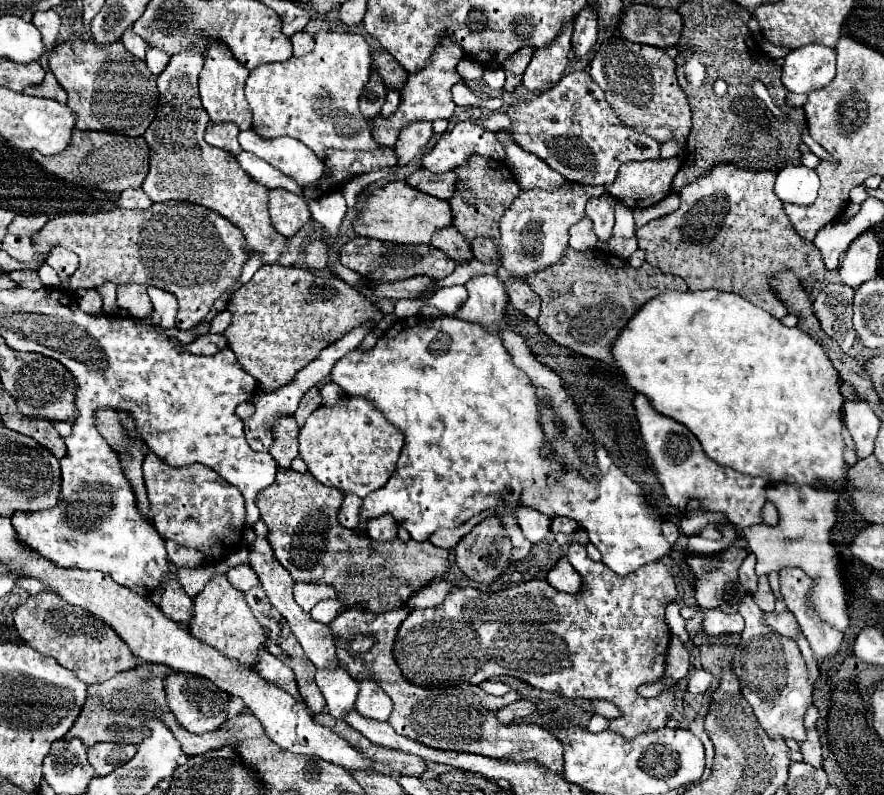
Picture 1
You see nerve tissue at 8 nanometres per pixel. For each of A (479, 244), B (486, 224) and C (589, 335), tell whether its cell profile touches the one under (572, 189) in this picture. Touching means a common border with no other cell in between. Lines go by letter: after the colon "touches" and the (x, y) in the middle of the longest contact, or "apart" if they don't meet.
A: touches (497, 246)
B: touches (504, 212)
C: touches (547, 266)

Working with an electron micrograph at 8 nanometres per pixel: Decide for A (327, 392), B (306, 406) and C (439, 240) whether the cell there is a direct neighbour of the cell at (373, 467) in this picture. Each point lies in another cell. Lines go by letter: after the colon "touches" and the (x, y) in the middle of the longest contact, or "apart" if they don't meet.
A: touches (335, 403)
B: touches (309, 415)
C: apart

